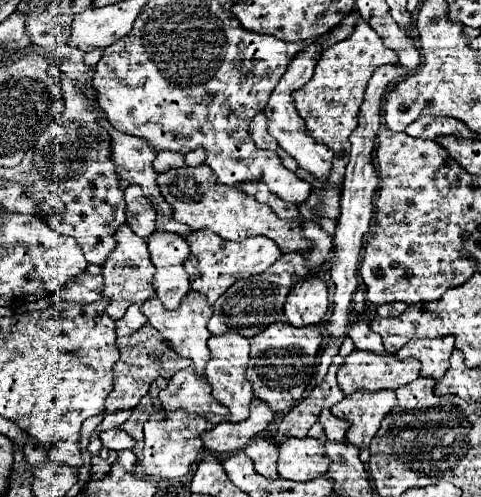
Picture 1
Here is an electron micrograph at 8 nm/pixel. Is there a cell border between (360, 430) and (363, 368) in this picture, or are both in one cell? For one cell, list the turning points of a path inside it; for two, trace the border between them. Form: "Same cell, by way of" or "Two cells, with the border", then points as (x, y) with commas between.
Two cells, with the border (344, 396), (352, 395), (355, 391), (358, 390), (395, 390)

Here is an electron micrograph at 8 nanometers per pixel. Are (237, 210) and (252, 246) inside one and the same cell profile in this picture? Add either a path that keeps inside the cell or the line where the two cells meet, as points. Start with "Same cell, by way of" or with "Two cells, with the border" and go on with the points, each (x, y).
Two cells, with the border (192, 230), (210, 229), (219, 237), (234, 242), (243, 241), (247, 237), (262, 235), (272, 239), (284, 254)

